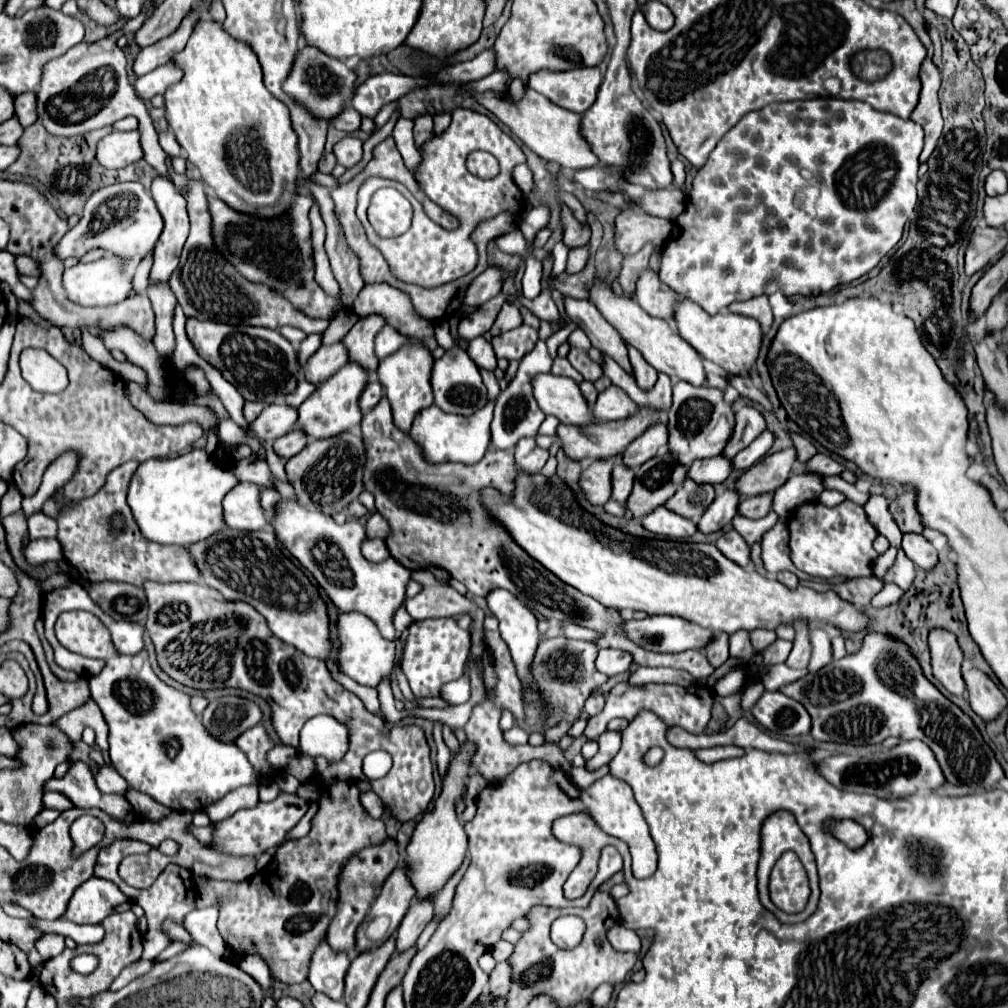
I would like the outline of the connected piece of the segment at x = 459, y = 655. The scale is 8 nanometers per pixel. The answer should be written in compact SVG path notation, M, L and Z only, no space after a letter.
M452 617L414 621L408 631L410 635L402 657L402 669L410 689L416 697L438 697L444 683L462 677L464 661L470 651L470 635L466 629L460 629Z

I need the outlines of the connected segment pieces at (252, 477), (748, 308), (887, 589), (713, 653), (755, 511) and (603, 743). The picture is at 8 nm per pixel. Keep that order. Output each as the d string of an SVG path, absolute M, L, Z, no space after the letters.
M248 457L248 459L242 459L242 461L236 461L232 465L232 473L236 473L236 479L240 481L252 481L256 485L266 485L266 487L272 487L270 483L270 469L268 469L268 463L266 461L260 461L256 457Z
M760 295L760 297L752 297L748 301L732 303L728 309L732 313L756 319L764 329L772 327L772 309L770 309L770 303L768 303L768 295Z
M884 585L884 589L872 599L872 607L886 607L886 605L892 605L896 601L900 601L900 597L904 595L904 591L896 585Z
M720 633L716 639L706 647L706 657L712 667L720 667L728 659L728 635Z
M764 493L764 495L742 499L740 505L738 505L738 515L748 517L748 519L760 519L770 509L772 509L772 495L770 493Z
M604 731L600 737L598 737L598 745L600 745L600 751L596 753L596 757L592 761L586 763L586 769L598 769L606 763L612 761L612 757L620 751L620 731Z

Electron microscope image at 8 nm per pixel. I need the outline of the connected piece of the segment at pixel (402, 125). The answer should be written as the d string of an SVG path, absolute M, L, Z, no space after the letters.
M398 119L396 121L396 127L392 131L392 137L396 141L396 147L398 147L404 163L406 163L406 167L410 171L414 171L416 165L420 163L420 153L416 151L416 145L414 145L412 127L414 127L414 121L410 121L410 119Z

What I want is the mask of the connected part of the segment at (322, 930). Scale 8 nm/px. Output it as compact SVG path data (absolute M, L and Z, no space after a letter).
M338 781L322 791L318 811L306 837L290 839L280 845L268 867L248 881L228 883L202 879L196 885L196 907L218 905L218 931L226 945L242 955L260 955L268 961L274 981L286 985L304 983L310 957L324 939L332 917L336 915L336 881L342 865L360 849L378 845L386 839L382 819L370 817L360 805L356 783Z

